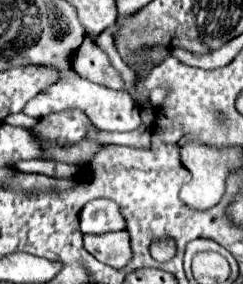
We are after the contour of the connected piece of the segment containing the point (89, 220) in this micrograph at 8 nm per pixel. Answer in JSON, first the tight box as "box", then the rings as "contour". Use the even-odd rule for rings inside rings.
{"box":[80,200,124,234],"contour":[[[92,200],[80,212],[80,228],[84,234],[104,234],[124,230],[124,218],[112,200]]]}

